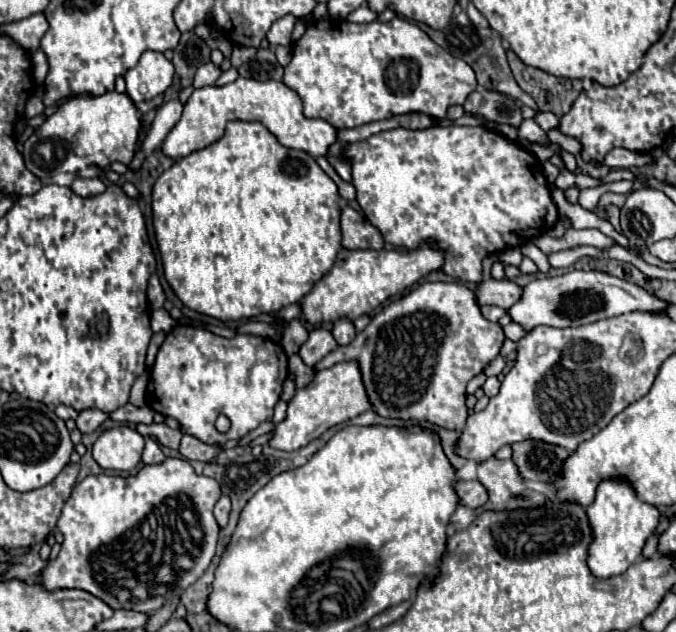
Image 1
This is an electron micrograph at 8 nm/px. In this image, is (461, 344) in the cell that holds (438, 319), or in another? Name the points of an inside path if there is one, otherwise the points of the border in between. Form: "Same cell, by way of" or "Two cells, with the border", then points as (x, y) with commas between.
Same cell, by way of (449, 332)

